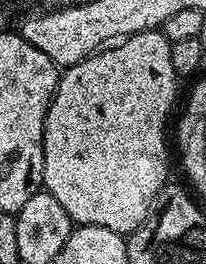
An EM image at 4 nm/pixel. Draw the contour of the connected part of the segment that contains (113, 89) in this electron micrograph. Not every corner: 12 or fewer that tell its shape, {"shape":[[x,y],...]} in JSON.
{"shape":[[170,43],[61,71],[42,185],[129,236],[170,174]]}

